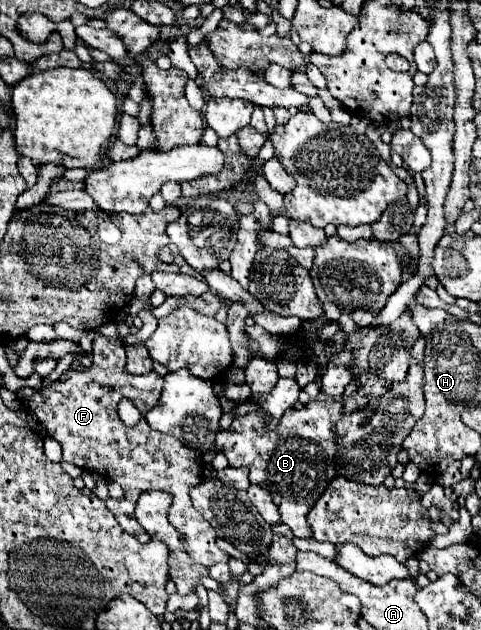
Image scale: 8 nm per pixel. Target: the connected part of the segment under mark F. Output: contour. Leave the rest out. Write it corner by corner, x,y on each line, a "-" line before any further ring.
103,335
95,339
93,365
85,371
65,371
61,379
51,383
49,387
35,391
31,387
23,387
19,391
19,399
27,411
33,411
39,423
45,427
47,435
61,443
63,461
69,461
81,469
103,475
111,481
117,481
125,495
123,499
107,499
107,509
115,515
119,525
133,535
139,543
150,541
149,534
137,523
133,509
139,495
145,489
161,489
173,497
173,505
169,509
169,521
187,541
187,553
195,563
211,567
215,563
227,563
230,556
215,545
215,529
211,529
209,521
191,505
189,489
199,479
199,461
201,455
189,447
185,447
179,439
153,431
145,419
139,421
137,427
125,427
117,415
117,403
127,397
131,399
139,411
145,415
161,395
163,379
151,371
147,375
131,375
125,369
125,349
115,341
107,341

